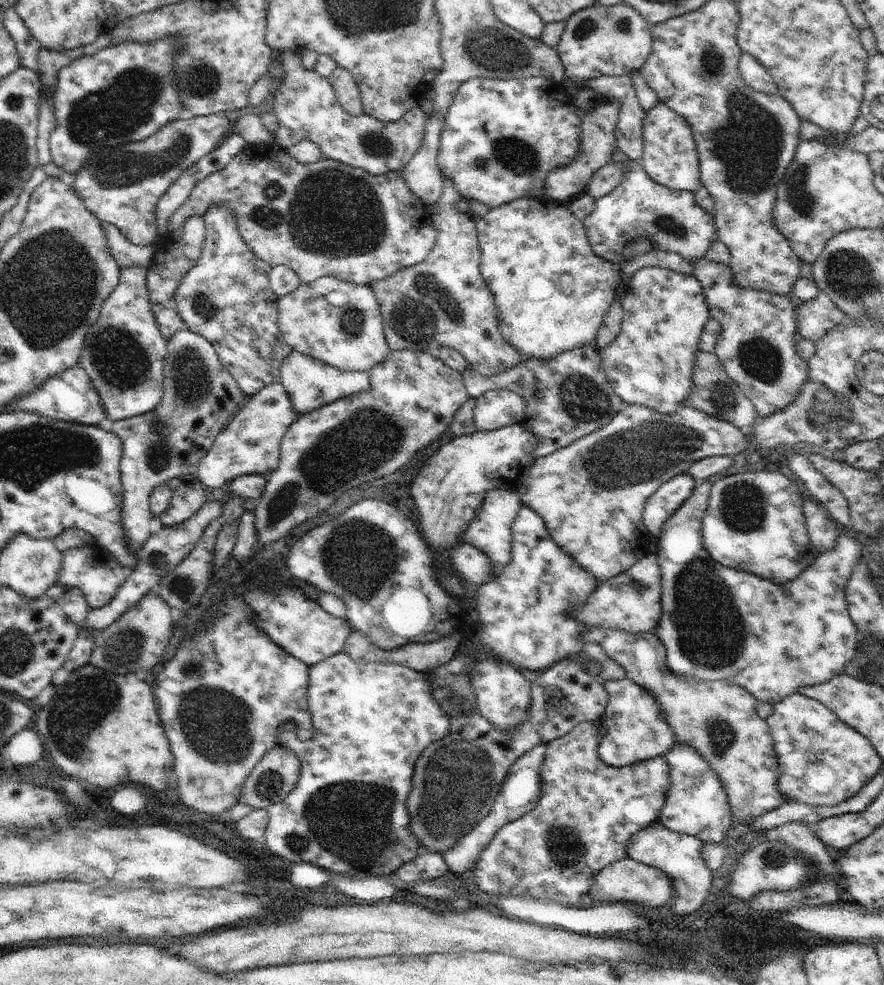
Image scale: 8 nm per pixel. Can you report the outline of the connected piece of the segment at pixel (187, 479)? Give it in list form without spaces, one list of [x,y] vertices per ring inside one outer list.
[[[180,474],[166,482],[172,490],[172,499],[168,510],[160,516],[162,527],[179,526],[190,520],[206,503],[205,487],[194,474]]]

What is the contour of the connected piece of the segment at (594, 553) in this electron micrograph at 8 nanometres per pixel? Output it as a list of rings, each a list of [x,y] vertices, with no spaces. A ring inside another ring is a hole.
[[[688,403],[682,404],[676,414],[660,414],[658,410],[640,404],[629,405],[618,412],[607,426],[572,442],[570,446],[535,460],[523,490],[519,492],[519,498],[521,504],[540,514],[548,534],[552,534],[556,544],[564,552],[572,554],[570,558],[580,562],[580,568],[588,574],[594,574],[598,585],[602,585],[628,571],[638,560],[649,556],[654,539],[644,525],[643,511],[648,498],[660,486],[686,473],[690,466],[700,460],[718,456],[733,458],[749,447],[752,444],[746,434],[742,434],[742,430],[730,422],[704,414]]]

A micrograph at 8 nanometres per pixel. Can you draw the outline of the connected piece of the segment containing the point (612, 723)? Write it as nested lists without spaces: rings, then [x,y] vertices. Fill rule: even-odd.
[[[627,677],[607,681],[604,688],[609,695],[609,704],[602,719],[607,732],[604,738],[598,740],[596,748],[600,762],[606,766],[622,767],[650,758],[664,757],[672,744],[675,744],[675,737],[672,726],[666,722],[660,702],[648,690]]]

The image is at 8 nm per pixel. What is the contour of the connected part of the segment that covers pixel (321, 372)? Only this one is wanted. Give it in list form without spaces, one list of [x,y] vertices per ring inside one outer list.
[[[297,351],[290,352],[284,358],[280,368],[280,383],[284,386],[297,416],[324,408],[340,398],[350,398],[354,394],[368,392],[371,384],[369,374],[366,372],[338,370],[338,368]]]

